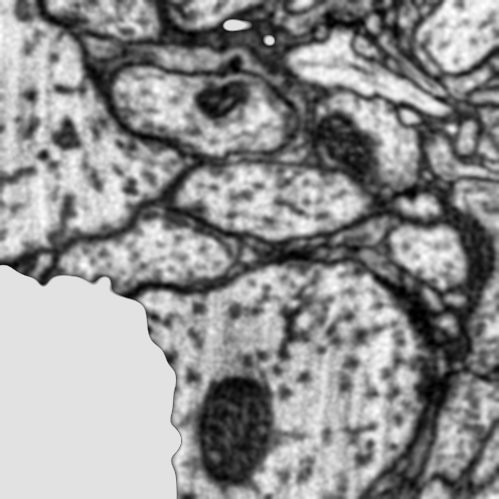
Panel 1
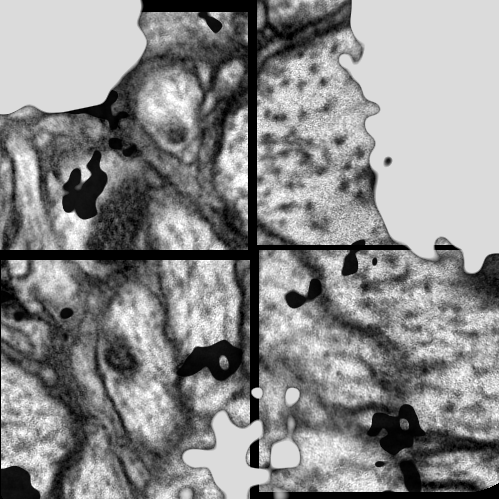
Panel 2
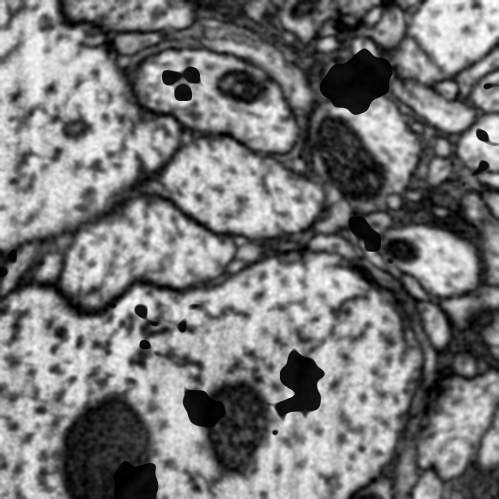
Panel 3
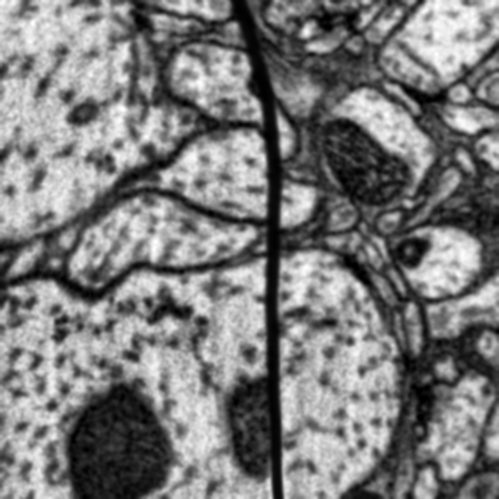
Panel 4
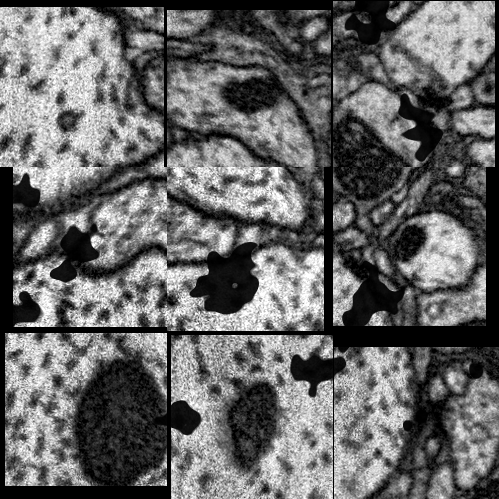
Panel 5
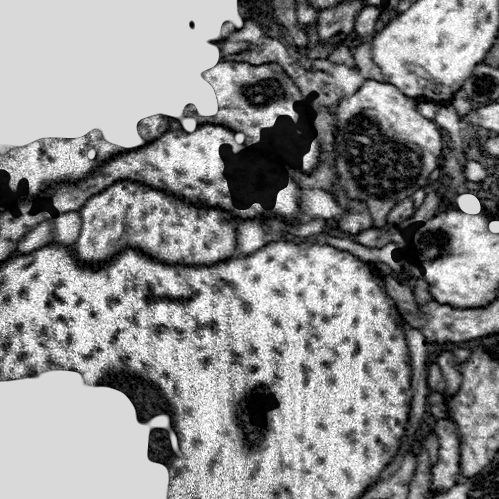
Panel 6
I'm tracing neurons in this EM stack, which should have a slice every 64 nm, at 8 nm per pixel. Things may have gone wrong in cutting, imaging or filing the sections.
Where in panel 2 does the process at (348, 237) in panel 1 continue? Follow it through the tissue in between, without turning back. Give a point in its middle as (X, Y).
(183, 176)

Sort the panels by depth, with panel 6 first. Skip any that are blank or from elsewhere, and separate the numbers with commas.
6, 5, 4, 3, 2, 1

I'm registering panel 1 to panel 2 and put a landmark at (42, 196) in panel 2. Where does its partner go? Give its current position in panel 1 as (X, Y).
(405, 103)

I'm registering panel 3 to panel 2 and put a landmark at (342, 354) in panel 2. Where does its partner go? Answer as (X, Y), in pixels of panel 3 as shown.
(104, 278)

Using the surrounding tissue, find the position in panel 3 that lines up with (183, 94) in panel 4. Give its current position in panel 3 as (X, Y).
(162, 104)

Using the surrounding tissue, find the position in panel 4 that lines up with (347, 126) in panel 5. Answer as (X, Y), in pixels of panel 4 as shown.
(344, 127)

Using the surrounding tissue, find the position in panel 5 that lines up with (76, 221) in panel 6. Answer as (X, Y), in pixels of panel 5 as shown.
(90, 218)

